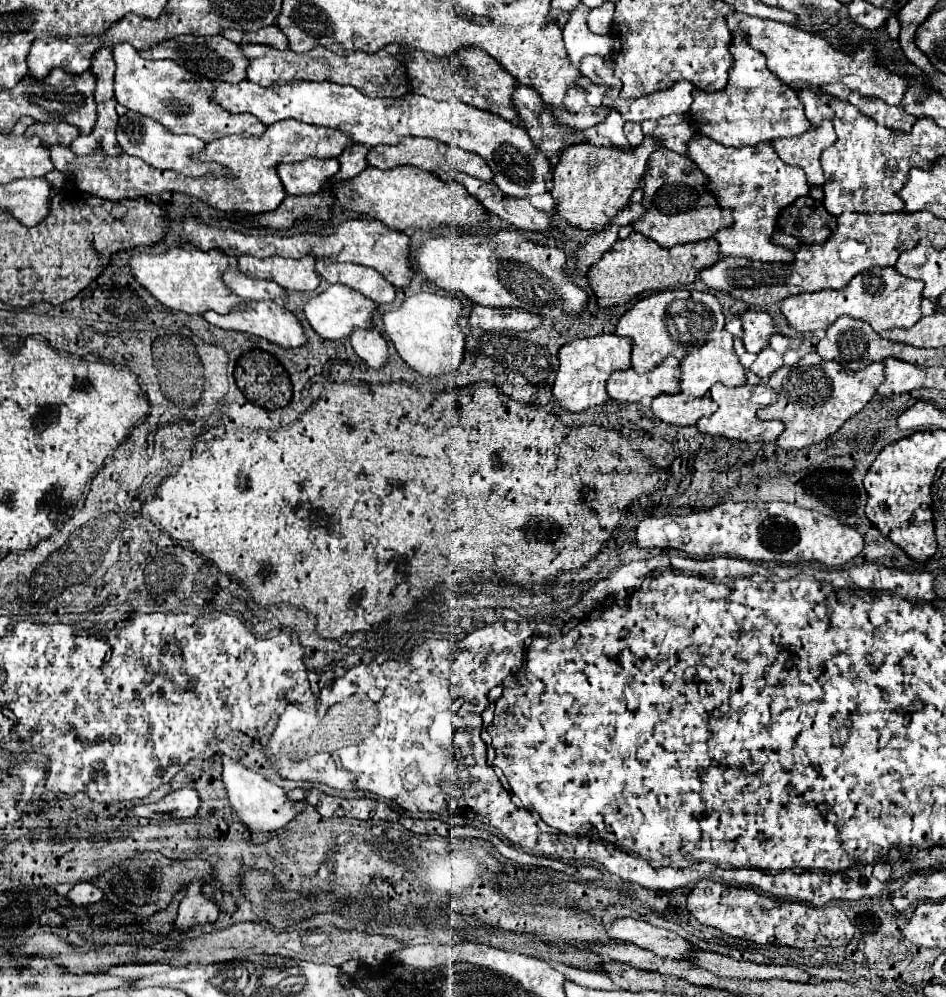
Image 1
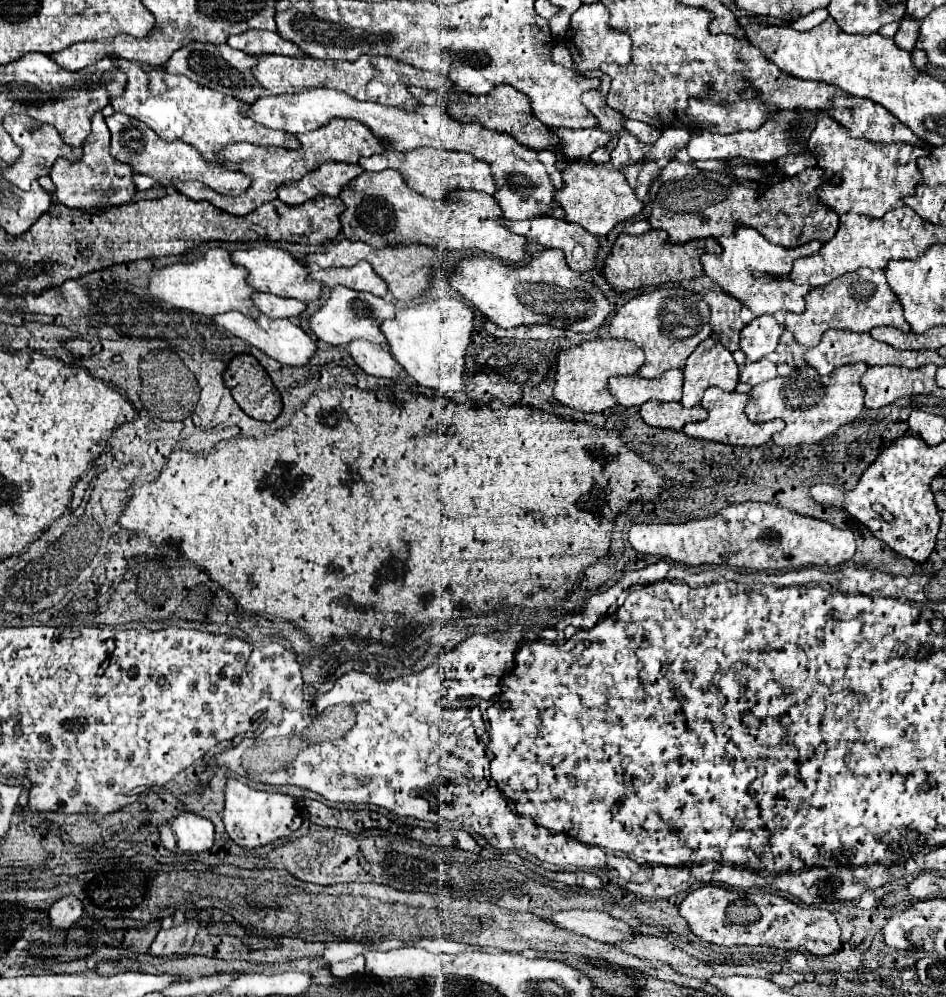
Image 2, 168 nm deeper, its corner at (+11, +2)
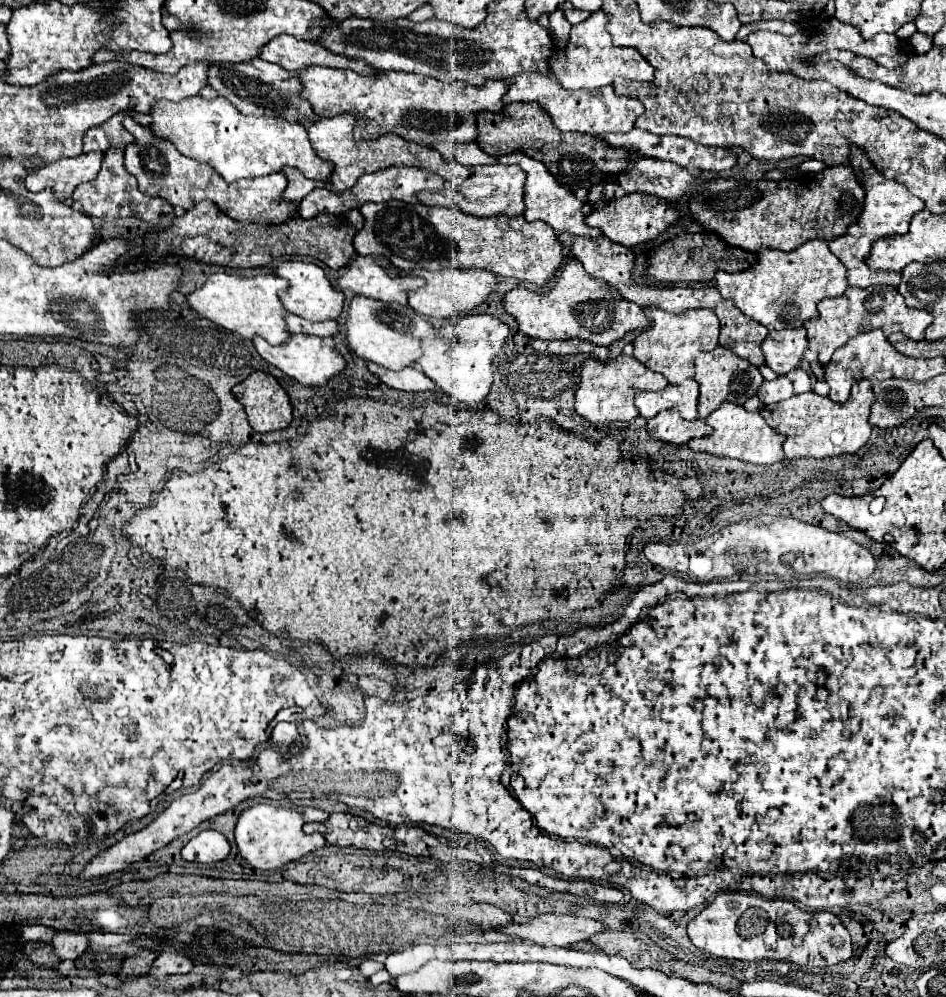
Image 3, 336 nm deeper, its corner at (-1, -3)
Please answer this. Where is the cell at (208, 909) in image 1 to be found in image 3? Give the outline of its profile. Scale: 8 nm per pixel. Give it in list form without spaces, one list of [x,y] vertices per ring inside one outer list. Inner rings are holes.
[[[161,952],[157,956],[157,960],[153,962],[149,974],[153,978],[161,980],[171,974],[187,974],[187,972],[191,972],[191,968],[193,968],[193,962],[187,956],[175,954],[175,952]]]

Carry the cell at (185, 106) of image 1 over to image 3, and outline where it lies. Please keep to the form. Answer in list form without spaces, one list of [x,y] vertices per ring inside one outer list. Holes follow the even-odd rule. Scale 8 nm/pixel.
[[[193,96],[177,104],[161,100],[153,106],[149,116],[153,118],[151,132],[155,136],[169,140],[185,156],[207,162],[225,178],[225,182],[267,176],[285,166],[297,168],[307,178],[323,182],[329,182],[329,174],[333,172],[333,164],[321,160],[313,152],[303,126],[289,124],[281,118],[245,116],[225,98],[203,100],[201,96]]]

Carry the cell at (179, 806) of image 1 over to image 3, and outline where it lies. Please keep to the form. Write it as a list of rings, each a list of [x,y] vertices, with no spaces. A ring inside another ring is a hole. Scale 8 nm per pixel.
[[[215,830],[199,832],[195,838],[191,838],[183,848],[183,858],[187,862],[201,862],[201,864],[213,864],[219,860],[225,860],[229,856],[229,842],[223,834]]]

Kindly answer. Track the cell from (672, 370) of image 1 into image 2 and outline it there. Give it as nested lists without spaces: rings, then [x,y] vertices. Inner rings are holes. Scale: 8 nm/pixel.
[[[669,369],[655,379],[641,379],[639,375],[633,377],[611,377],[607,389],[617,397],[619,405],[643,405],[645,401],[679,401],[681,399],[681,385],[683,373],[679,369]]]

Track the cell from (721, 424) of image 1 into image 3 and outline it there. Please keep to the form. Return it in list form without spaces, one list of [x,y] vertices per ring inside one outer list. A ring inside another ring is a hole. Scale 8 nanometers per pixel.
[[[723,402],[719,410],[709,414],[705,422],[713,428],[713,434],[707,438],[693,438],[689,440],[689,448],[695,452],[707,452],[721,458],[737,458],[751,464],[775,464],[783,460],[783,436],[777,434],[773,428],[767,426],[763,416],[759,412],[747,412],[743,406]]]

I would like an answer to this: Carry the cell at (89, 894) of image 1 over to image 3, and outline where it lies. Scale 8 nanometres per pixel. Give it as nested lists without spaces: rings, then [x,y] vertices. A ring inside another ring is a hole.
[[[63,930],[53,938],[53,948],[59,960],[77,960],[87,948],[87,936]]]

